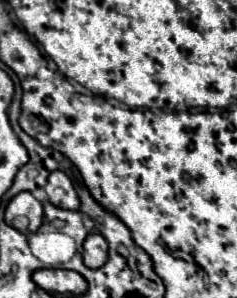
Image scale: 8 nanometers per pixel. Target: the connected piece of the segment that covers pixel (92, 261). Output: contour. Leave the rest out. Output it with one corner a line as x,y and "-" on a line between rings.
89,234
83,242
83,264
87,268
101,268
107,260
107,244
101,234

